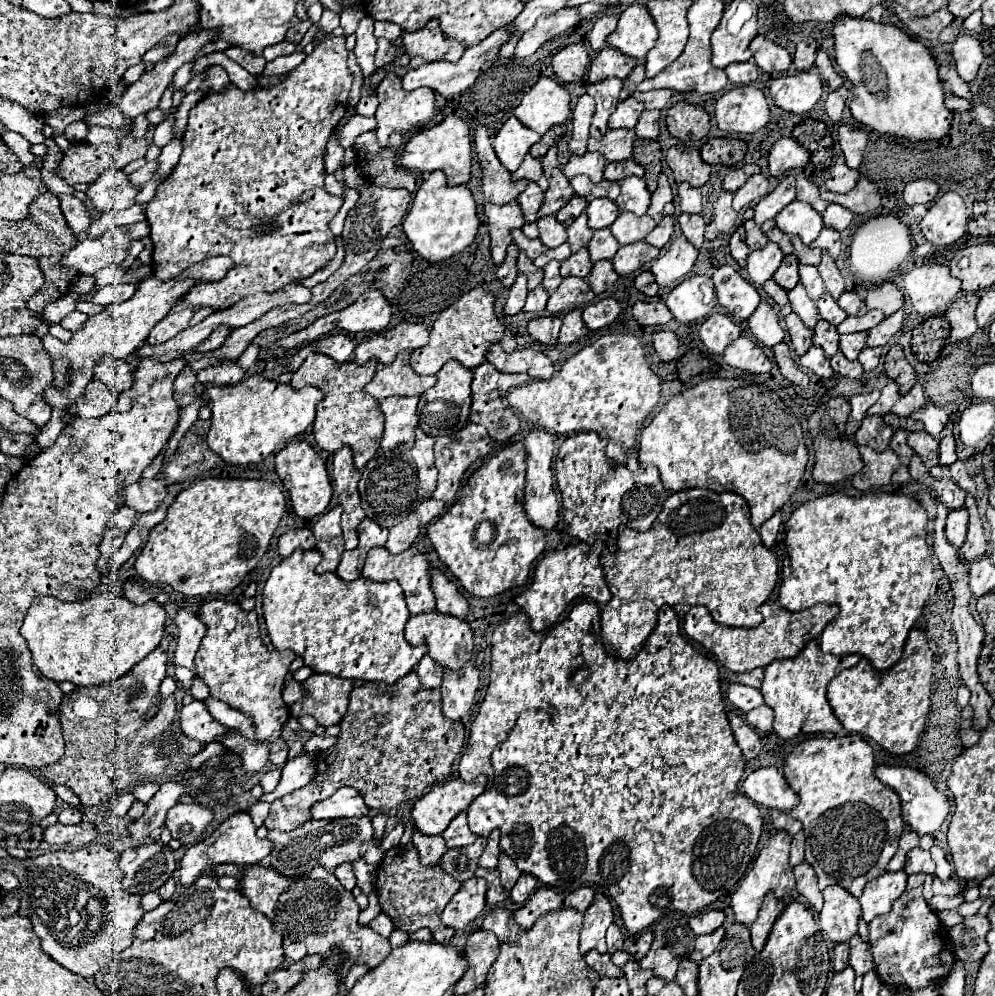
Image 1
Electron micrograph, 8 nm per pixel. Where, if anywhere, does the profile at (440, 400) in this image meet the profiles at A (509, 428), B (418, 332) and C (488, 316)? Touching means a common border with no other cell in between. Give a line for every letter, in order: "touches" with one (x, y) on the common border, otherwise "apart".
A: touches (470, 395)
B: apart
C: touches (455, 360)

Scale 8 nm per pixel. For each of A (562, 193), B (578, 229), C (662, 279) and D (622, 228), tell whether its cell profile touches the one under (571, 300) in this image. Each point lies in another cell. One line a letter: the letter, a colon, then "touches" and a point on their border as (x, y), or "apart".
A: apart
B: apart
C: apart
D: apart

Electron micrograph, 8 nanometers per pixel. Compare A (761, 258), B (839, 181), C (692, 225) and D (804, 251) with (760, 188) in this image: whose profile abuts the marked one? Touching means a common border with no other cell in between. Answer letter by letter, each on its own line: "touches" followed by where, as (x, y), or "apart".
A: apart
B: apart
C: apart
D: apart

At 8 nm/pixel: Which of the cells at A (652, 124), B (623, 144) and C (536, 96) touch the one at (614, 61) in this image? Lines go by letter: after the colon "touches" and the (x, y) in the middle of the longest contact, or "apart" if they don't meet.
A: apart
B: apart
C: apart

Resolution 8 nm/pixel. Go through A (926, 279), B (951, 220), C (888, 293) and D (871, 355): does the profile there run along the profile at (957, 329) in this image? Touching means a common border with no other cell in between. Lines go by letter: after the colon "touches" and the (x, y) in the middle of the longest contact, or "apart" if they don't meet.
A: touches (949, 305)
B: apart
C: apart
D: apart

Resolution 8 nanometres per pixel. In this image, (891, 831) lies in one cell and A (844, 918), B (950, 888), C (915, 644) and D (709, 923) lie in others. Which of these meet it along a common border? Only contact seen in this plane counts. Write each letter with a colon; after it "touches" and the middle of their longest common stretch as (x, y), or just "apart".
A: touches (842, 887)
B: apart
C: touches (855, 733)
D: apart

